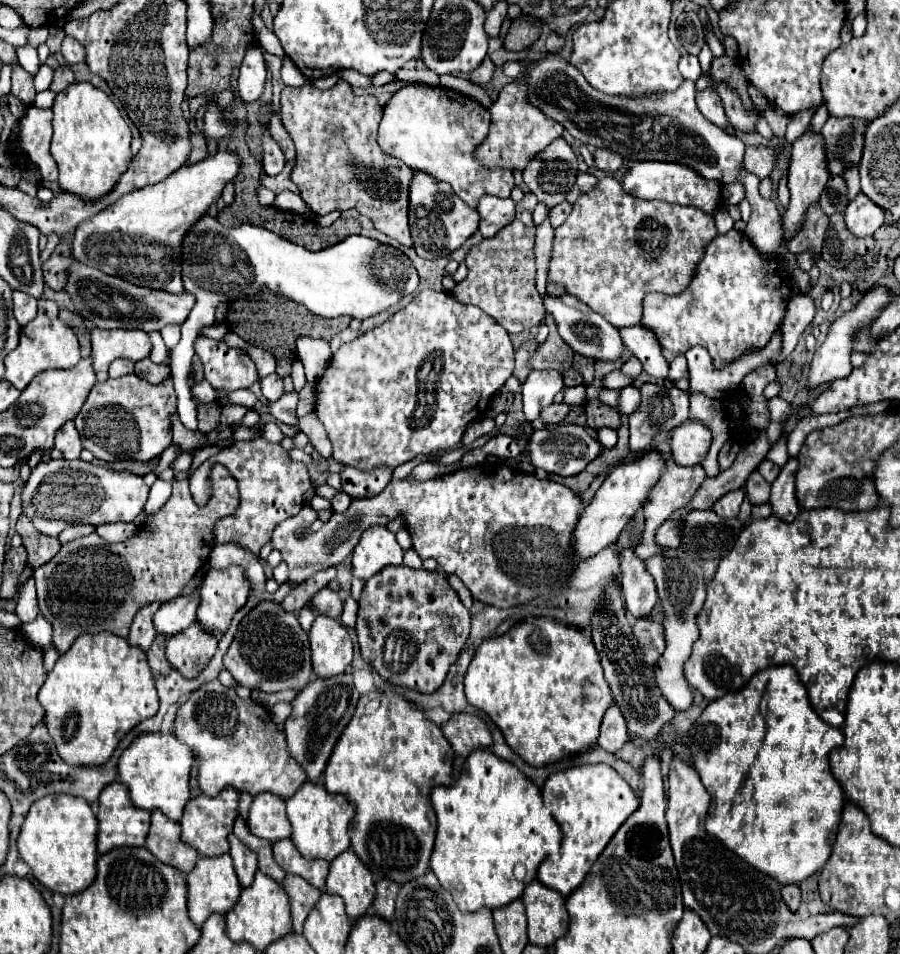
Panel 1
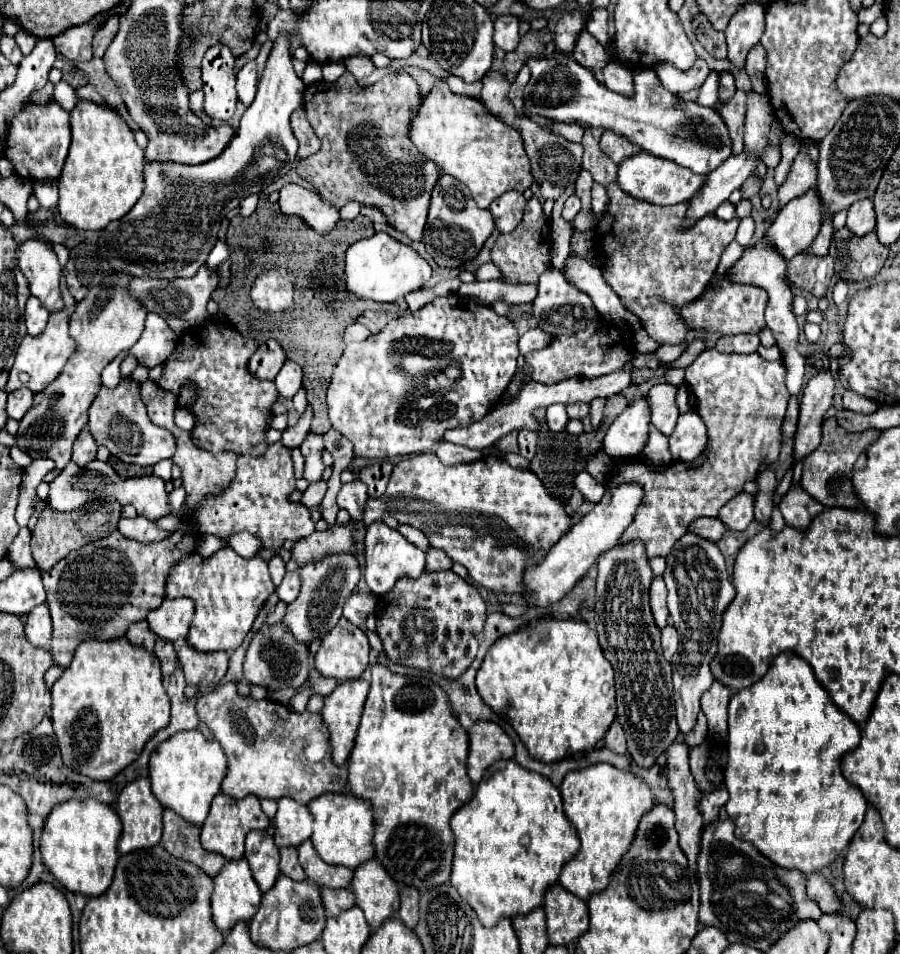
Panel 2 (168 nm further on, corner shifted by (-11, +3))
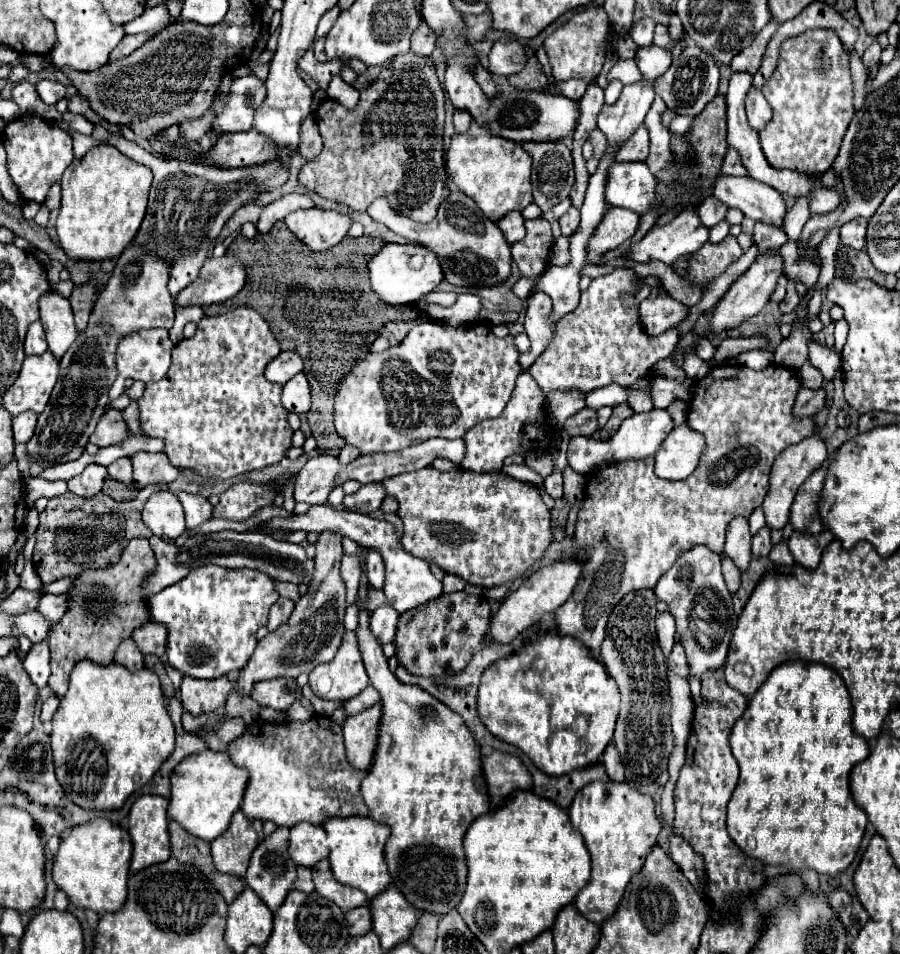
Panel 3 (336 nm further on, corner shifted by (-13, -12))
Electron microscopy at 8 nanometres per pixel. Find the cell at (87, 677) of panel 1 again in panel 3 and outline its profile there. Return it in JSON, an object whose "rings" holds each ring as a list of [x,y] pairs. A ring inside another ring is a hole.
{"rings":[[[80,660],[72,670],[70,688],[60,698],[60,708],[52,718],[50,740],[56,776],[74,804],[86,810],[120,808],[134,790],[142,788],[154,776],[174,748],[174,724],[168,716],[158,676],[148,668],[130,672],[118,662],[102,666],[92,660]]]}

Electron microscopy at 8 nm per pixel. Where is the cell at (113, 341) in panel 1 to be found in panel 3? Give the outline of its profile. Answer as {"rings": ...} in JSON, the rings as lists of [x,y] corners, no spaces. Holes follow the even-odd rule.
{"rings":[[[150,328],[148,332],[136,332],[136,336],[128,336],[120,342],[120,348],[116,352],[116,364],[118,364],[118,378],[110,388],[110,400],[116,400],[124,392],[124,380],[140,380],[140,382],[158,382],[162,376],[166,376],[170,368],[170,354],[172,354],[174,342],[168,336],[168,330],[164,328]]]}

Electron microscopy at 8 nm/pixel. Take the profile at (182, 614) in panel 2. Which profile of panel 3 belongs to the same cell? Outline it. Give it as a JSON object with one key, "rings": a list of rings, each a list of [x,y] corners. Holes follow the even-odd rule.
{"rings":[[[158,622],[144,624],[144,628],[140,628],[140,632],[136,632],[136,636],[132,638],[138,644],[142,654],[154,654],[158,658],[166,656],[168,628],[164,628],[164,624],[158,624]]]}

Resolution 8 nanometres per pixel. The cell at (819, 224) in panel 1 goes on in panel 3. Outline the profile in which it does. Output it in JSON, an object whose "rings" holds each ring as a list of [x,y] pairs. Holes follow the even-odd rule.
{"rings":[[[788,282],[788,286],[786,286],[786,296],[784,296],[784,300],[780,302],[780,312],[782,312],[782,314],[792,312],[792,310],[798,306],[798,302],[800,302],[800,298],[798,298],[798,294],[796,294],[796,290],[794,290],[794,284]]]}

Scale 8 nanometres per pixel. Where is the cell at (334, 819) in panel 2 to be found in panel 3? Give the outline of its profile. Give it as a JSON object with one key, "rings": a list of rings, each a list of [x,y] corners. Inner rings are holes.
{"rings":[[[350,816],[350,818],[330,818],[324,824],[330,842],[330,868],[334,878],[340,884],[362,890],[368,898],[376,896],[390,884],[388,868],[384,862],[384,844],[390,828],[368,818],[368,816]]]}

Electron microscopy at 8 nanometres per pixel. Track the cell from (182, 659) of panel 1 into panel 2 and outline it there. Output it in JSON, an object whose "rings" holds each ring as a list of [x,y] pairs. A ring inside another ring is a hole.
{"rings":[[[182,645],[178,651],[178,659],[180,659],[186,681],[202,689],[218,685],[228,669],[228,655],[222,651],[200,653],[192,649],[190,645]]]}

